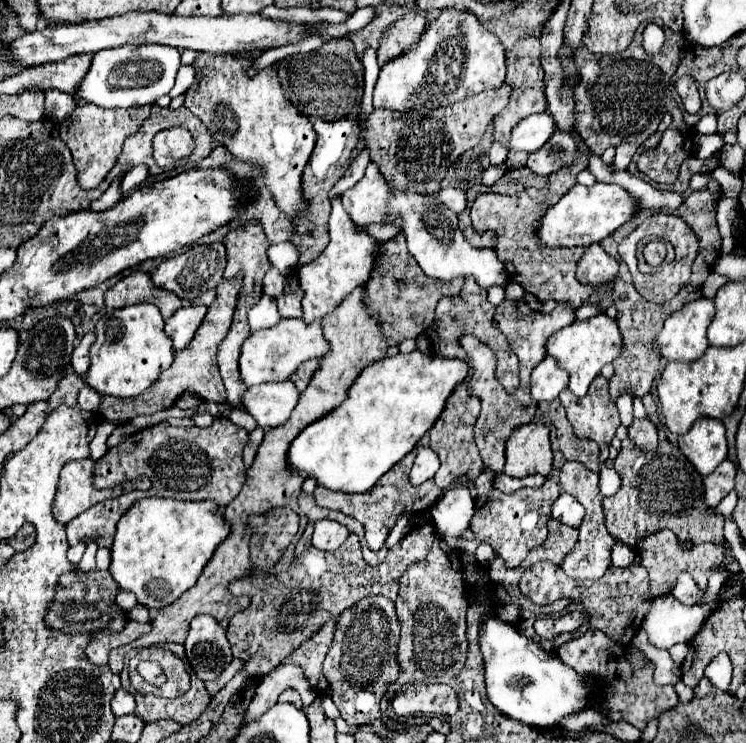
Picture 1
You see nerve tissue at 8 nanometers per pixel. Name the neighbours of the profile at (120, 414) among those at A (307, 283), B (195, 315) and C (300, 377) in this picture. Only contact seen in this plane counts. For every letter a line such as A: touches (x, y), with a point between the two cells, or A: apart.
A: apart
B: touches (194, 332)
C: apart

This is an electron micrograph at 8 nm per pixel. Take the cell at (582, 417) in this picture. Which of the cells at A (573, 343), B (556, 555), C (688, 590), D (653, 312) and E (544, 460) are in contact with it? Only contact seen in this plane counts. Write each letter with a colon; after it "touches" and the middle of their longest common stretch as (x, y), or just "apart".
A: touches (586, 392)
B: apart
C: apart
D: touches (608, 393)
E: apart

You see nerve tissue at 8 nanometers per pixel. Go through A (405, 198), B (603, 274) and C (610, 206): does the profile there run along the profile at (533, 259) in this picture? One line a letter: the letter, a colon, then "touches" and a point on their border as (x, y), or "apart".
A: touches (502, 263)
B: touches (575, 271)
C: touches (538, 222)

